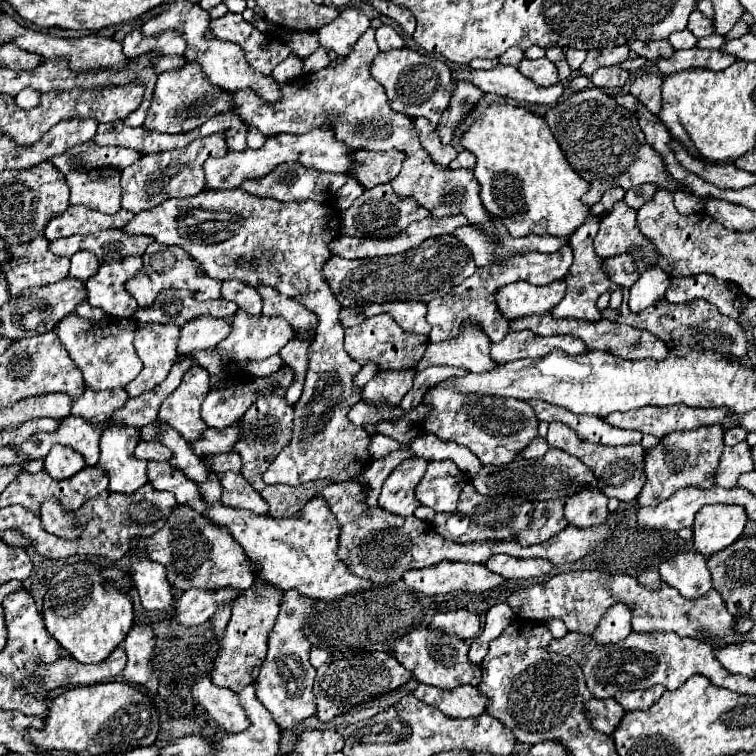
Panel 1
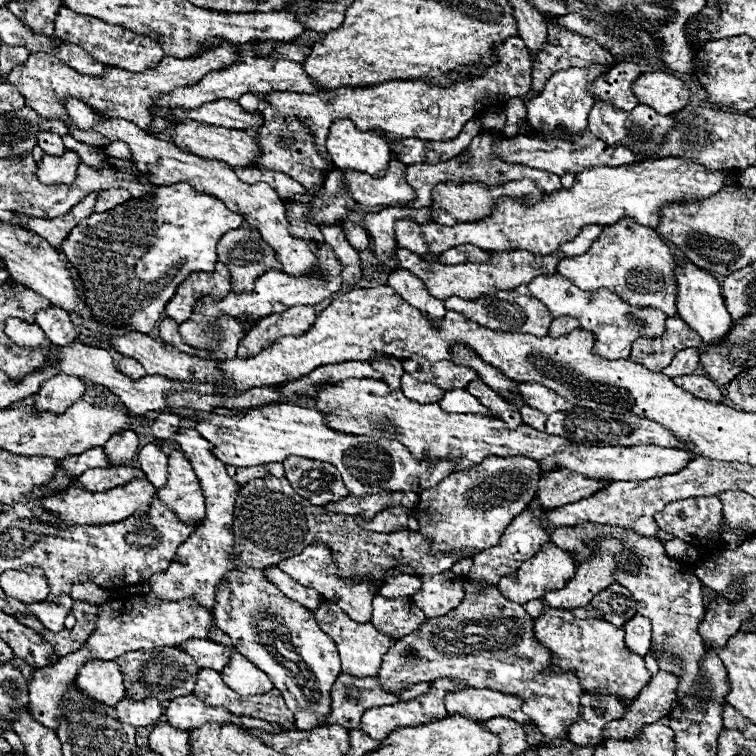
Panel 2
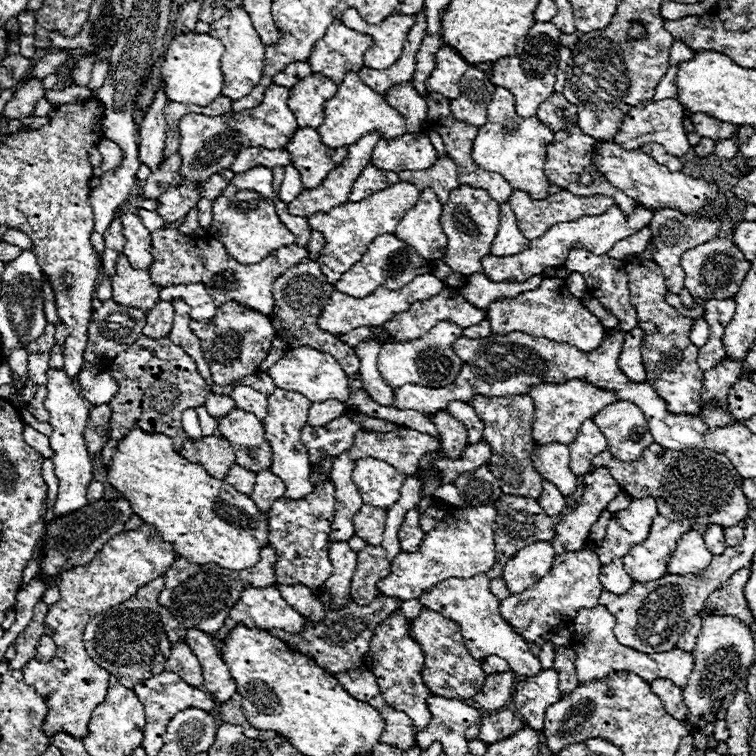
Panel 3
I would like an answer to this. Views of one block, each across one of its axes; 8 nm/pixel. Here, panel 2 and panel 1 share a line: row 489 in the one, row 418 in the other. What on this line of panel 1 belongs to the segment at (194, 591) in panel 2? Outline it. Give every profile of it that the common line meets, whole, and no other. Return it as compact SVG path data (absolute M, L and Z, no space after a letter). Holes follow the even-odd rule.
M239 383L242 390L212 390L202 402L202 420L206 426L224 430L226 426L238 422L246 408L254 402L254 388L251 385Z

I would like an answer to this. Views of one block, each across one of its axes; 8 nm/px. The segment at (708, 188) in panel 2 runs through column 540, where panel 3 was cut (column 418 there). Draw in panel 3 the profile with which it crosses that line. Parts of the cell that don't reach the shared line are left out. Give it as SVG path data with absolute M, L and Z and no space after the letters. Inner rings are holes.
M422 190L418 204L406 212L396 228L396 236L410 244L422 258L440 260L446 252L446 234L440 224L442 204L432 190Z

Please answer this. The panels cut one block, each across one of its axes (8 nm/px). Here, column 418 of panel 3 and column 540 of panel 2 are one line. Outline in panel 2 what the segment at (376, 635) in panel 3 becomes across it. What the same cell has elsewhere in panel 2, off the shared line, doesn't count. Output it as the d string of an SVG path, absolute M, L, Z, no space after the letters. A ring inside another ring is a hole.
M464 582L466 598L464 602L450 610L446 616L426 620L416 632L410 636L398 638L390 650L384 654L382 666L378 670L378 682L384 692L398 694L406 688L412 688L420 682L436 680L438 676L450 676L452 680L462 680L472 688L494 688L510 694L518 694L524 698L522 710L532 718L532 722L544 732L546 740L554 740L554 736L562 736L562 732L568 730L572 722L576 722L580 712L580 696L582 686L578 678L572 672L550 672L550 652L546 648L540 648L534 638L534 624L526 610L520 608L520 604L514 604L500 596L496 588L480 588L480 584Z

